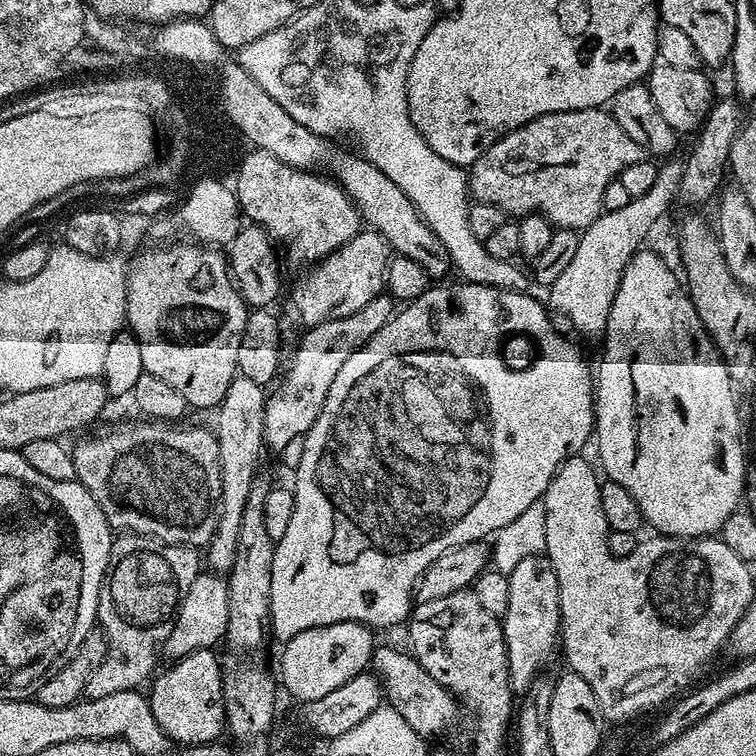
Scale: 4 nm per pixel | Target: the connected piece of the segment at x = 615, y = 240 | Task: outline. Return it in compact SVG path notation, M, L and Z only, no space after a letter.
M665 159L657 167L654 184L646 194L631 197L620 210L601 211L598 219L580 232L578 250L570 266L566 266L566 270L562 270L562 274L558 274L556 281L547 289L547 303L553 309L556 307L582 335L603 337L608 328L610 306L614 302L614 294L618 292L624 267L641 251L643 244L640 243L667 214L668 207L677 203L682 186L684 160L676 159Z

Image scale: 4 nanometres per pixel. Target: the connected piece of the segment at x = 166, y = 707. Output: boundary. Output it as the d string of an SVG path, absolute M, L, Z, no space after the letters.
M203 648L175 661L171 667L169 672L161 671L150 684L152 713L160 729L166 733L169 741L180 746L220 740L220 731L225 731L226 721L224 677L217 653L211 648Z

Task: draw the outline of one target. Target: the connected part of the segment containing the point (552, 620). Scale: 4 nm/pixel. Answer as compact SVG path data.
M541 554L523 559L518 566L507 575L510 582L510 606L502 617L504 641L508 655L508 673L513 693L523 694L541 675L540 672L548 664L552 651L557 651L560 635L560 595L558 594L558 574L554 574L554 566L547 555Z

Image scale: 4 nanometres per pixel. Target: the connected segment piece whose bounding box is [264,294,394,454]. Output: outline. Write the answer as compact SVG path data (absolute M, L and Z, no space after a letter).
M381 294L362 310L350 314L346 318L334 318L330 322L313 324L307 329L308 332L300 340L300 349L292 358L292 365L283 373L279 381L280 386L268 396L266 406L266 418L264 419L264 442L269 449L273 448L274 453L280 454L286 449L290 442L296 442L308 431L312 421L322 414L322 406L326 402L326 394L330 394L330 382L342 370L346 358L354 354L382 326L386 326L394 315L394 301L391 295Z

